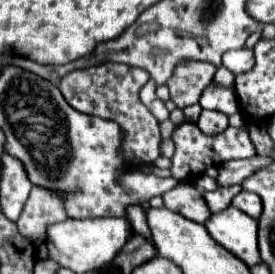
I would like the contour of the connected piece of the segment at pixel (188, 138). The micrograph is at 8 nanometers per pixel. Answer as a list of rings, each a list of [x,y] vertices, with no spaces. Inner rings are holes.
[[[184,121],[180,123],[174,133],[172,133],[172,141],[176,145],[176,153],[172,155],[170,173],[178,181],[192,179],[198,173],[206,171],[208,167],[218,167],[226,161],[232,159],[246,159],[256,154],[255,147],[249,137],[246,127],[235,128],[228,126],[226,131],[216,133],[216,135],[204,135],[198,125]]]

